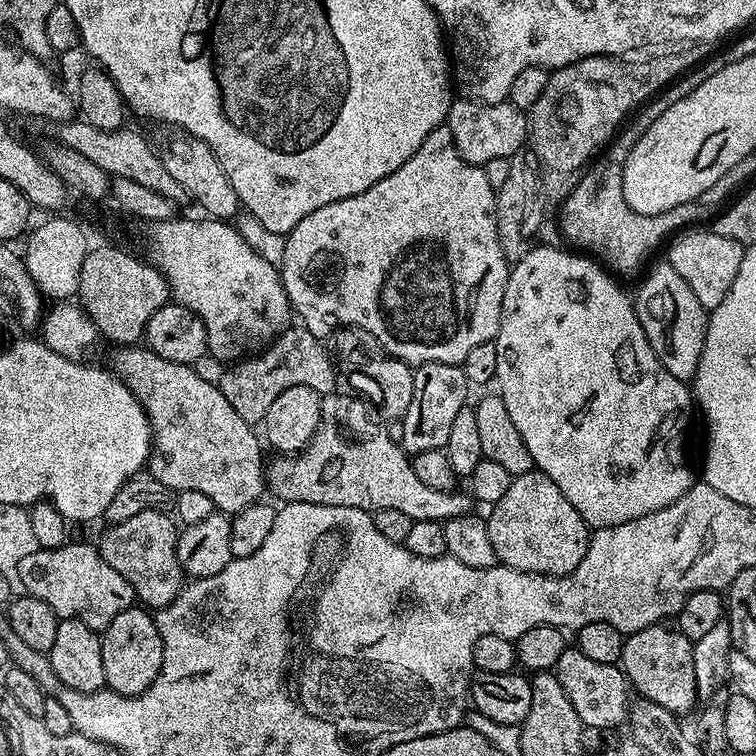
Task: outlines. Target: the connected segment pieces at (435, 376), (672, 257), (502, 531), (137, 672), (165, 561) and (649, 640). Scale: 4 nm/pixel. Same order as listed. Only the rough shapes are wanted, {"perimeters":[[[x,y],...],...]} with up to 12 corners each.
{"perimeters":[[[463,367],[413,371],[399,425],[405,452],[446,446],[470,385]],[[711,230],[671,237],[666,262],[711,310],[745,245]],[[538,470],[486,516],[497,561],[570,574],[588,523]],[[122,610],[102,629],[105,685],[147,690],[162,670],[151,611]],[[163,509],[106,528],[100,556],[159,610],[184,585]],[[653,626],[625,639],[633,689],[675,716],[698,704],[693,641]]]}

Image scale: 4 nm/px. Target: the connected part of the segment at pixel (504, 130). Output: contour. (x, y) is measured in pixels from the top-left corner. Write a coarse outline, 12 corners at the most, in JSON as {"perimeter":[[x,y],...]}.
{"perimeter":[[453,99],[446,126],[471,164],[512,158],[528,118],[507,102]]}

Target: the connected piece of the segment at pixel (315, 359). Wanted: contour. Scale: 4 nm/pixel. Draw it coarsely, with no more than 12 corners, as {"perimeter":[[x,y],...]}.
{"perimeter":[[289,326],[218,387],[256,426],[290,386],[336,386],[323,339]]}

